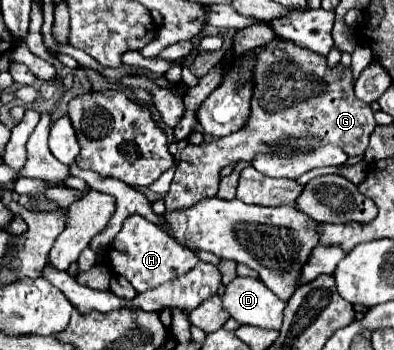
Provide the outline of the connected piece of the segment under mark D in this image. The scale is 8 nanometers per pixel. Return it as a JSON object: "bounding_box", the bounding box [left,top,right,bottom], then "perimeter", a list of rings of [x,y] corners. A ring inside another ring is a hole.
{"bounding_box":[221,276,285,330],"perimeter":[[[237,276],[227,284],[221,298],[223,308],[239,322],[259,328],[279,330],[285,302],[281,302],[261,280]]]}

